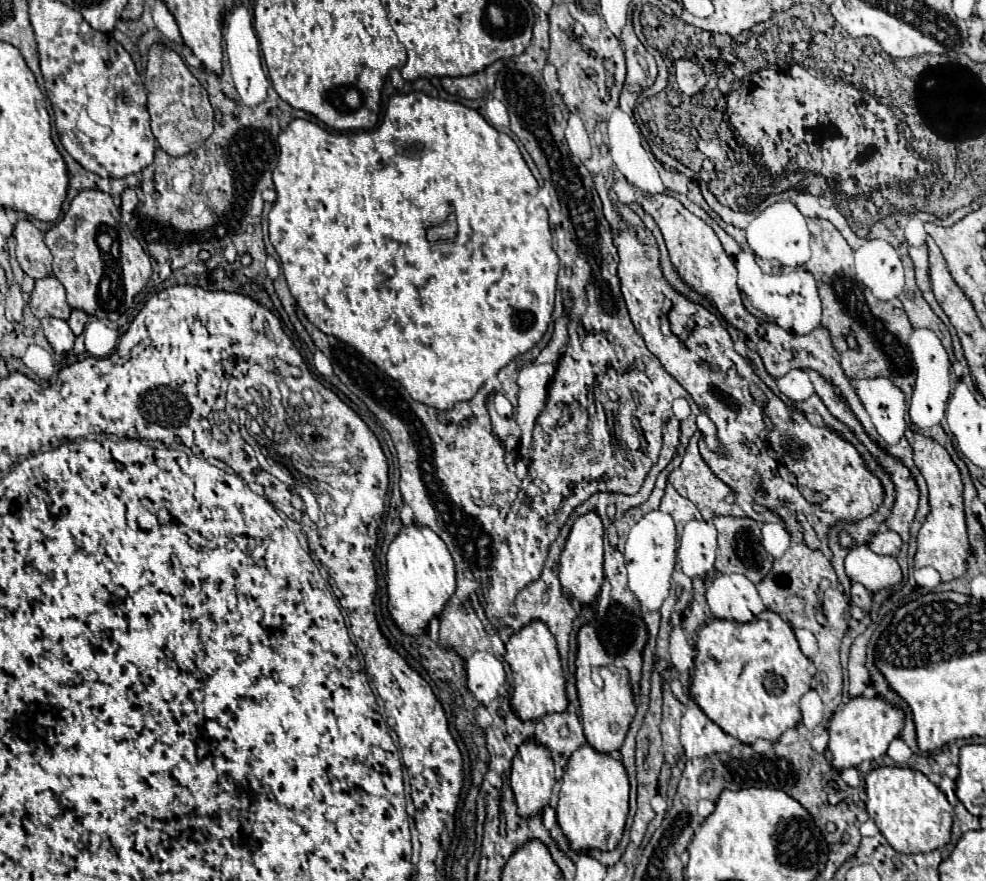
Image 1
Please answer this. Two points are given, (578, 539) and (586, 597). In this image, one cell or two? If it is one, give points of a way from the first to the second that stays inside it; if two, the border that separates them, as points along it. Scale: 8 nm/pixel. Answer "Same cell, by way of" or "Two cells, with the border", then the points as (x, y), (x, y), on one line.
Same cell, by way of (586, 596)

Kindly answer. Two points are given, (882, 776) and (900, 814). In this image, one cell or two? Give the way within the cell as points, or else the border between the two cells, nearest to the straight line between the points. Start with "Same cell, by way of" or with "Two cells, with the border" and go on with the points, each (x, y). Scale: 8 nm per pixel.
Same cell, by way of (886, 798)

